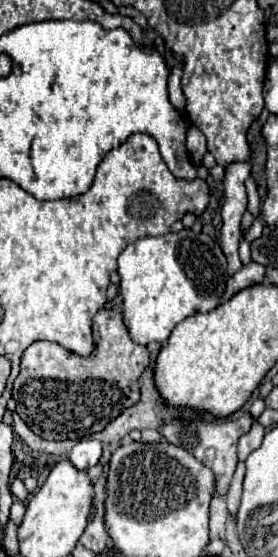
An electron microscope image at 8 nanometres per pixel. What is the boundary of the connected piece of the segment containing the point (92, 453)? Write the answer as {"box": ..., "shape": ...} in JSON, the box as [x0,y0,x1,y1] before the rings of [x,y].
{"box":[70,439,102,471],"shape":[[[82,439],[72,447],[70,463],[80,471],[88,471],[90,467],[94,467],[98,463],[100,455],[102,455],[102,443],[100,441]]]}

